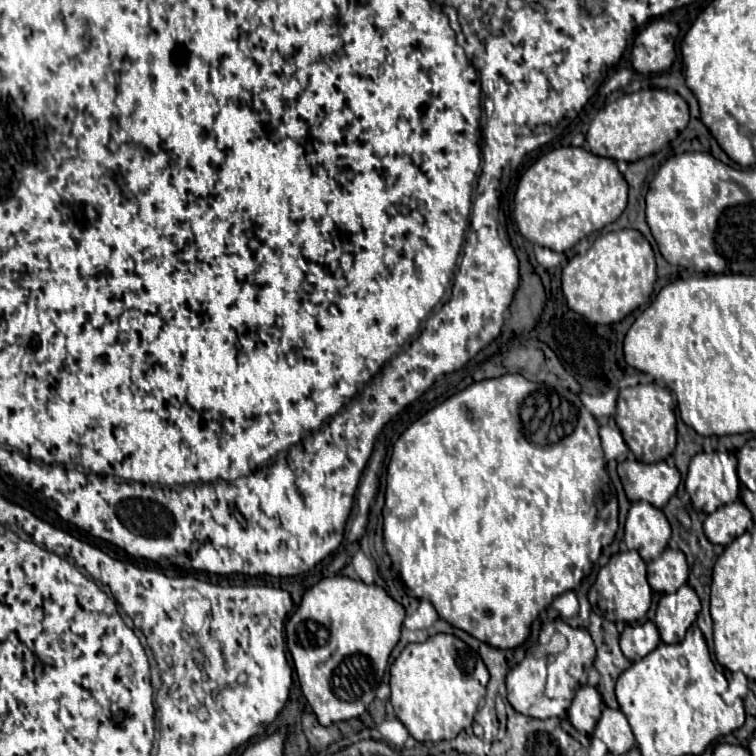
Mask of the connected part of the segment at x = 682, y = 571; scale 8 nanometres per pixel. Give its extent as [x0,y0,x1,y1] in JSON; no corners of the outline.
[648,548,688,594]

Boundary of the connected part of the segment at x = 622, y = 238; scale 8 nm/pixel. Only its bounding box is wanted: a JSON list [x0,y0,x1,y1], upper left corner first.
[562,230,657,324]

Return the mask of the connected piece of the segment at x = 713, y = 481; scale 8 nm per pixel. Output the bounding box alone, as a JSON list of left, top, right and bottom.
[684,452,739,514]

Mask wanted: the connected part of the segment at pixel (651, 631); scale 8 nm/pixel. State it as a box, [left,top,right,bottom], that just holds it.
[620,621,660,662]

